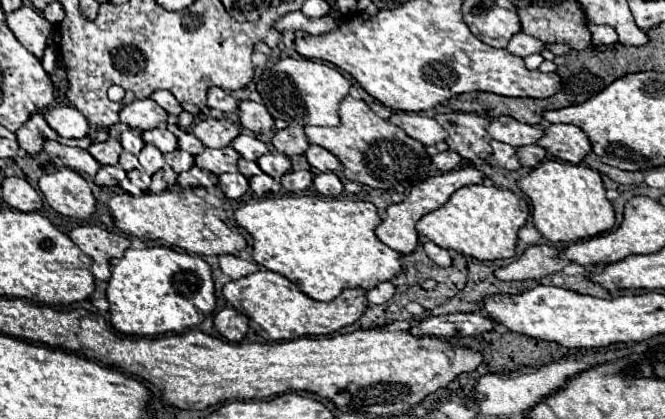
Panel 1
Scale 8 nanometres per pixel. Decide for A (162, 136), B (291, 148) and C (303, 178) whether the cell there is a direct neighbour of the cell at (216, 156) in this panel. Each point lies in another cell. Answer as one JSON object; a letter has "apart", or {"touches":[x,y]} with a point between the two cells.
{"A":"apart","B":"apart","C":"apart"}

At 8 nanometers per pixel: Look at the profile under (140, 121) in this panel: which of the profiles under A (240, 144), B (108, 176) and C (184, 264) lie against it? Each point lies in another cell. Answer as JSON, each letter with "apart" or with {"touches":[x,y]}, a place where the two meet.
{"A":"apart","B":"apart","C":"apart"}

